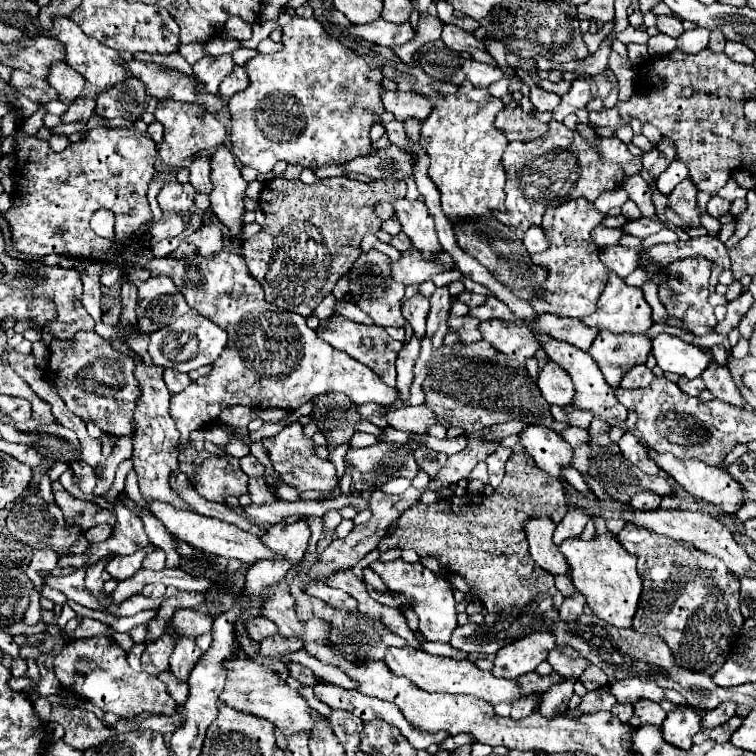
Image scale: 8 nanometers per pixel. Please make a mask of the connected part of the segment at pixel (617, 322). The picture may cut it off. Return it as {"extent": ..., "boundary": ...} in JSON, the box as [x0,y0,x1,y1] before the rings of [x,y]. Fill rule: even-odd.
{"extent":[582,274,652,334],"boundary":[[[610,274],[610,280],[598,300],[596,312],[582,318],[586,326],[610,330],[612,334],[644,334],[652,324],[652,308],[644,300],[642,288],[628,286],[622,278]]]}

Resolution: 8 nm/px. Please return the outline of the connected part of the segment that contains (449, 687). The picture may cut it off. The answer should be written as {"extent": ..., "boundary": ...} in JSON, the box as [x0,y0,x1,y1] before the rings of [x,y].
{"extent":[384,644,520,706],"boundary":[[[406,644],[402,648],[386,648],[384,662],[394,676],[406,676],[414,684],[418,684],[418,688],[422,688],[426,692],[472,694],[472,696],[486,700],[492,706],[500,704],[500,702],[514,702],[520,698],[520,692],[518,692],[514,680],[496,678],[492,672],[480,670],[470,660],[454,660],[454,658],[446,658],[446,656],[434,656],[434,654],[428,654],[424,650],[412,648],[410,644]]]}

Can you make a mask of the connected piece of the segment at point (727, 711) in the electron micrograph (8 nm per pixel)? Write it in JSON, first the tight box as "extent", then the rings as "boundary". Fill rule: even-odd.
{"extent":[702,702,736,728],"boundary":[[[724,702],[724,704],[708,710],[706,716],[702,718],[702,722],[704,722],[706,728],[712,728],[712,726],[718,726],[718,724],[726,722],[726,720],[728,720],[730,716],[734,716],[734,714],[736,714],[736,706],[734,706],[732,702]]]}

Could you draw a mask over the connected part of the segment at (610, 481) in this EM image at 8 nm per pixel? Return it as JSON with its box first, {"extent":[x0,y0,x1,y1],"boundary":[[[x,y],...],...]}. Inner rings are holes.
{"extent":[588,416,674,498],"boundary":[[[594,416],[594,420],[592,420],[588,432],[590,432],[590,438],[592,438],[592,440],[590,440],[590,446],[592,446],[590,476],[596,478],[608,494],[620,494],[624,488],[632,488],[632,490],[652,490],[652,492],[656,492],[656,494],[662,496],[662,498],[674,494],[674,486],[672,486],[666,478],[658,476],[658,474],[656,474],[656,476],[644,474],[642,470],[638,470],[634,464],[630,464],[630,462],[622,456],[618,444],[610,444],[610,440],[608,440],[610,424],[608,424],[608,422],[604,422],[602,418]]]}

